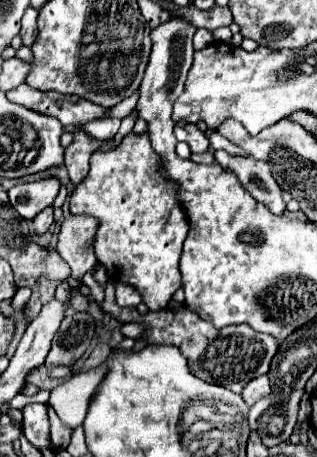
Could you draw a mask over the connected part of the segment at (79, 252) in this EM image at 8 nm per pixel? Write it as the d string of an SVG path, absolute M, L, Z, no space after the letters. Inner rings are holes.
M86 214L70 216L62 222L62 230L58 236L58 254L66 260L72 270L72 274L68 276L72 296L80 290L82 276L96 264L94 236L98 226L98 218Z

